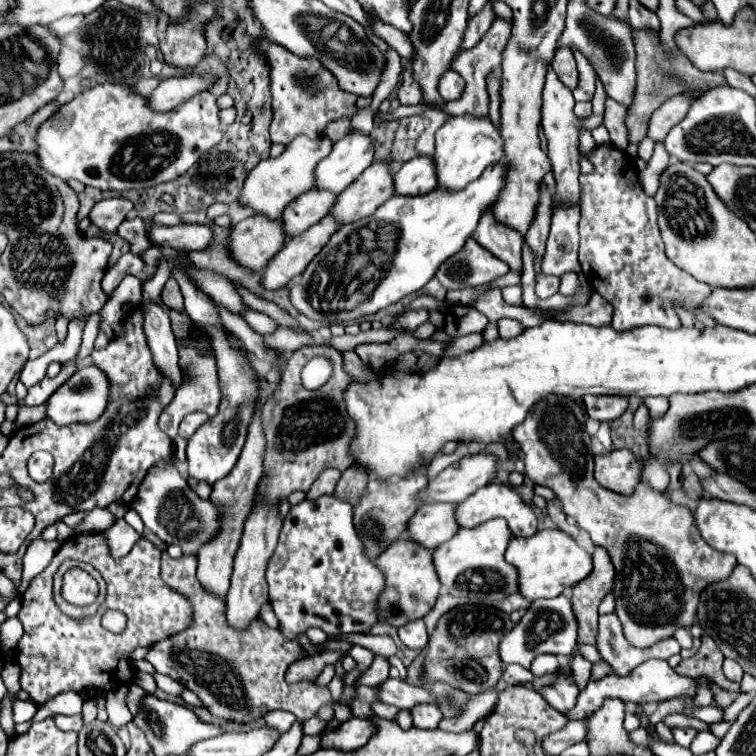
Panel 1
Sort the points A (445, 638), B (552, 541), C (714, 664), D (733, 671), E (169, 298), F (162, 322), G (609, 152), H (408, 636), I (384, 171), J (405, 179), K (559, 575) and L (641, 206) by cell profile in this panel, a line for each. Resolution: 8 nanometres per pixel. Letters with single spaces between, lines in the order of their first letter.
A
B K
C
D
E
F
G L
H
I
J

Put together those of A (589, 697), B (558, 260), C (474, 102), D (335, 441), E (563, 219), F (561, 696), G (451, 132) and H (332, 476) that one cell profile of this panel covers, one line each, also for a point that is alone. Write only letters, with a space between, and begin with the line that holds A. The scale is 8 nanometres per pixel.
A
B E
C
D
F
G
H

